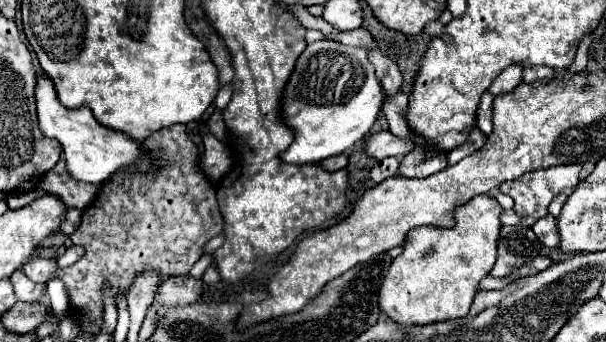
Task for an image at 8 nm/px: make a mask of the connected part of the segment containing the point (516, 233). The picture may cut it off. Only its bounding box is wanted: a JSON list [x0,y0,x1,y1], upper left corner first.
[490,225,542,277]

